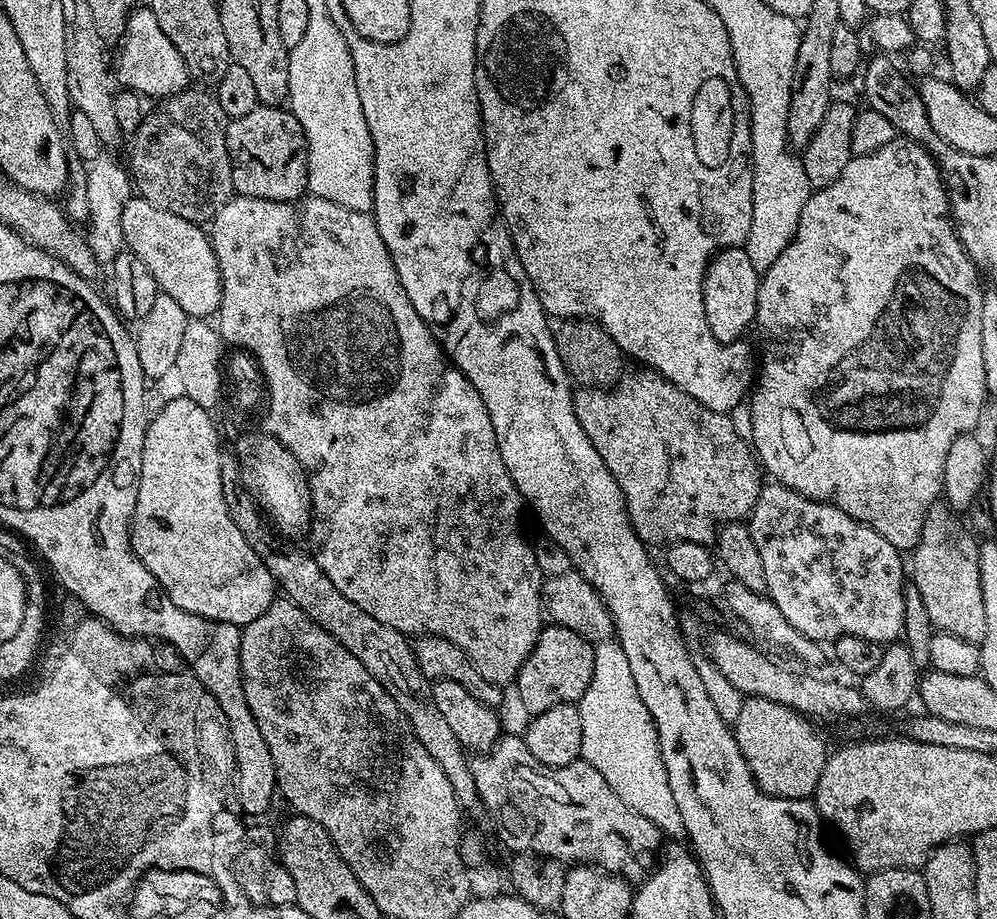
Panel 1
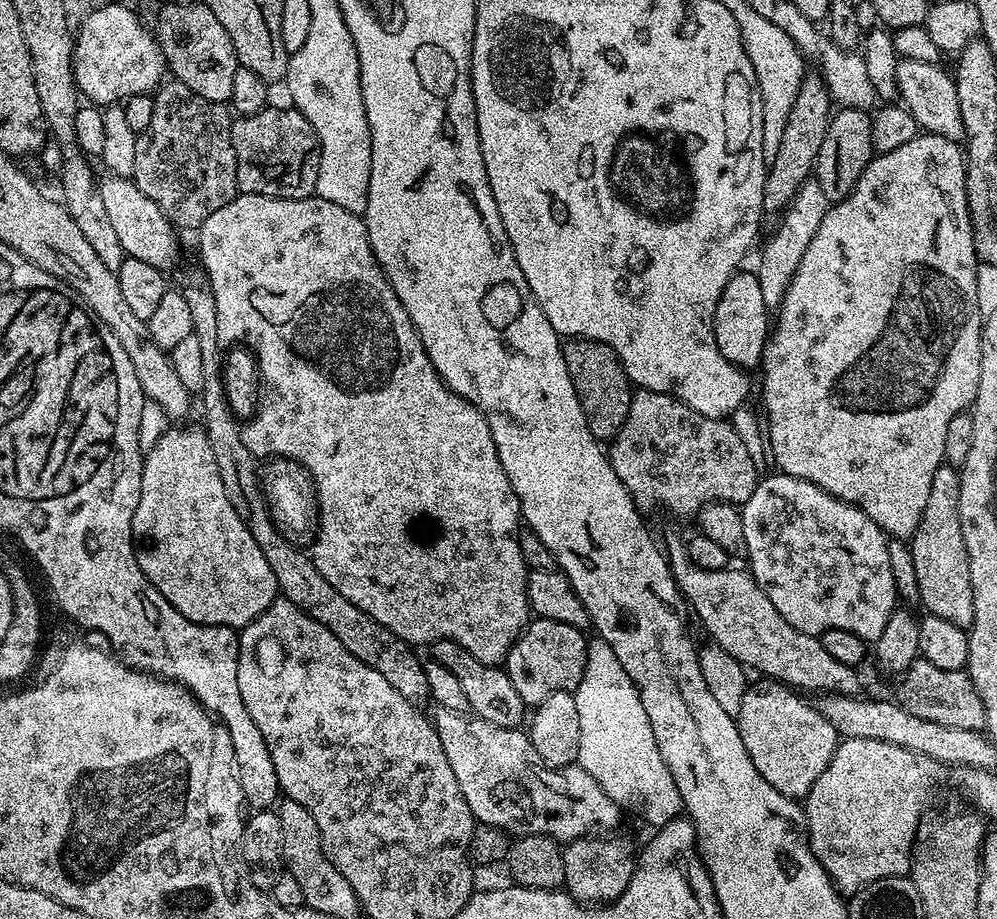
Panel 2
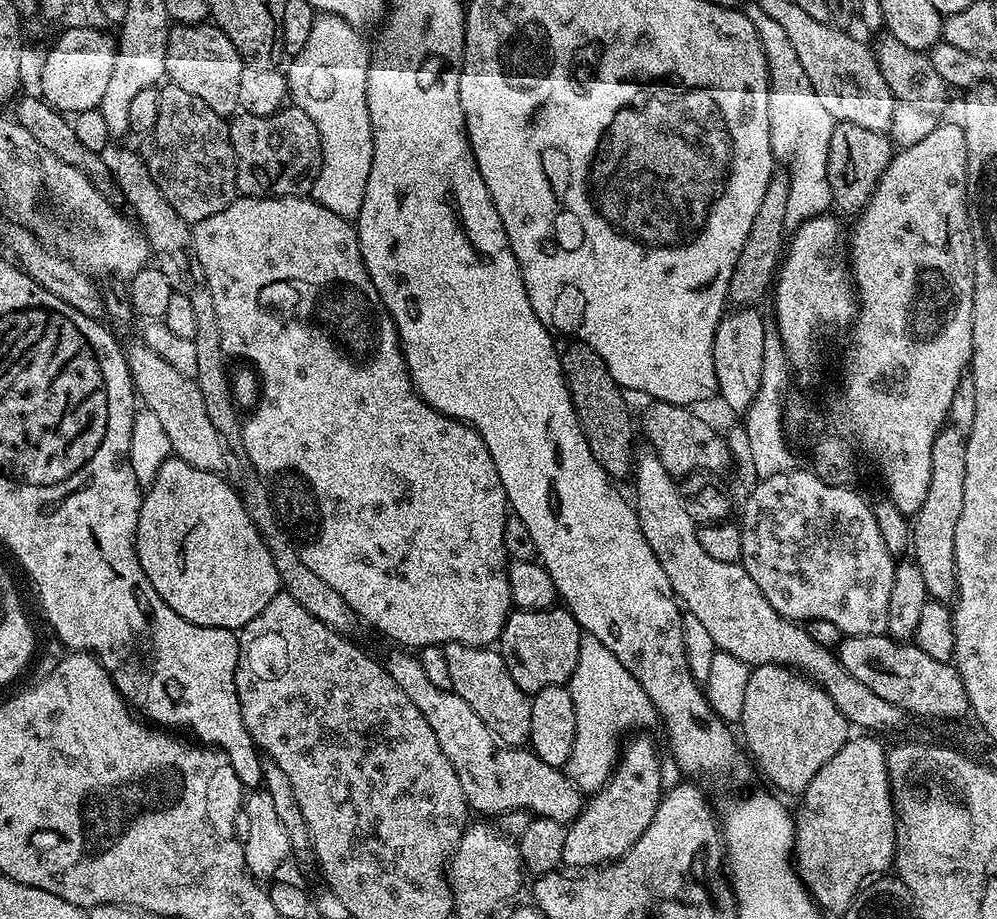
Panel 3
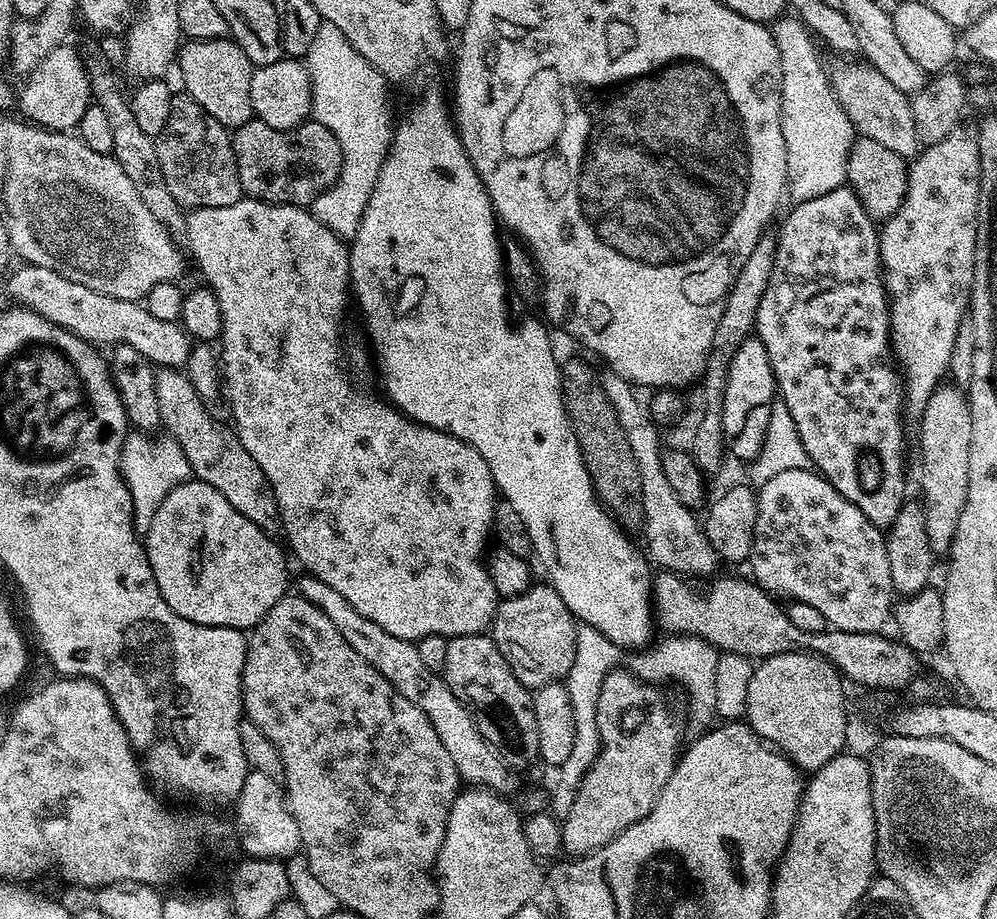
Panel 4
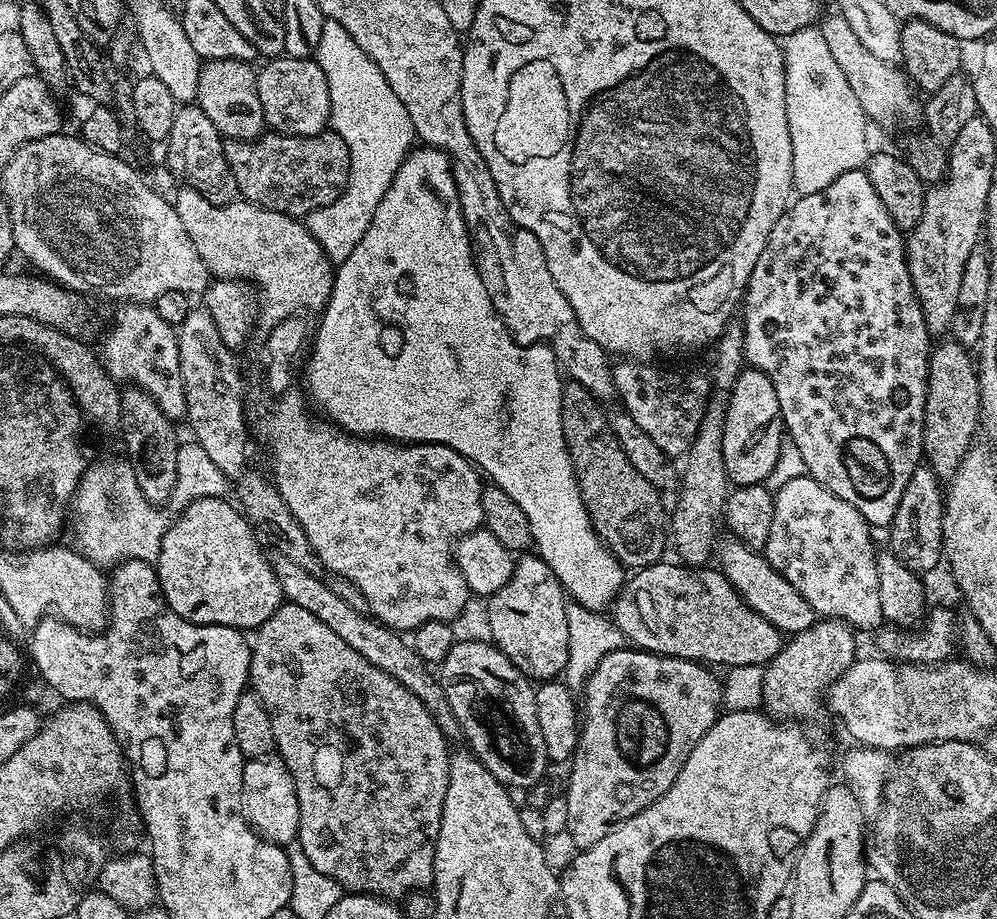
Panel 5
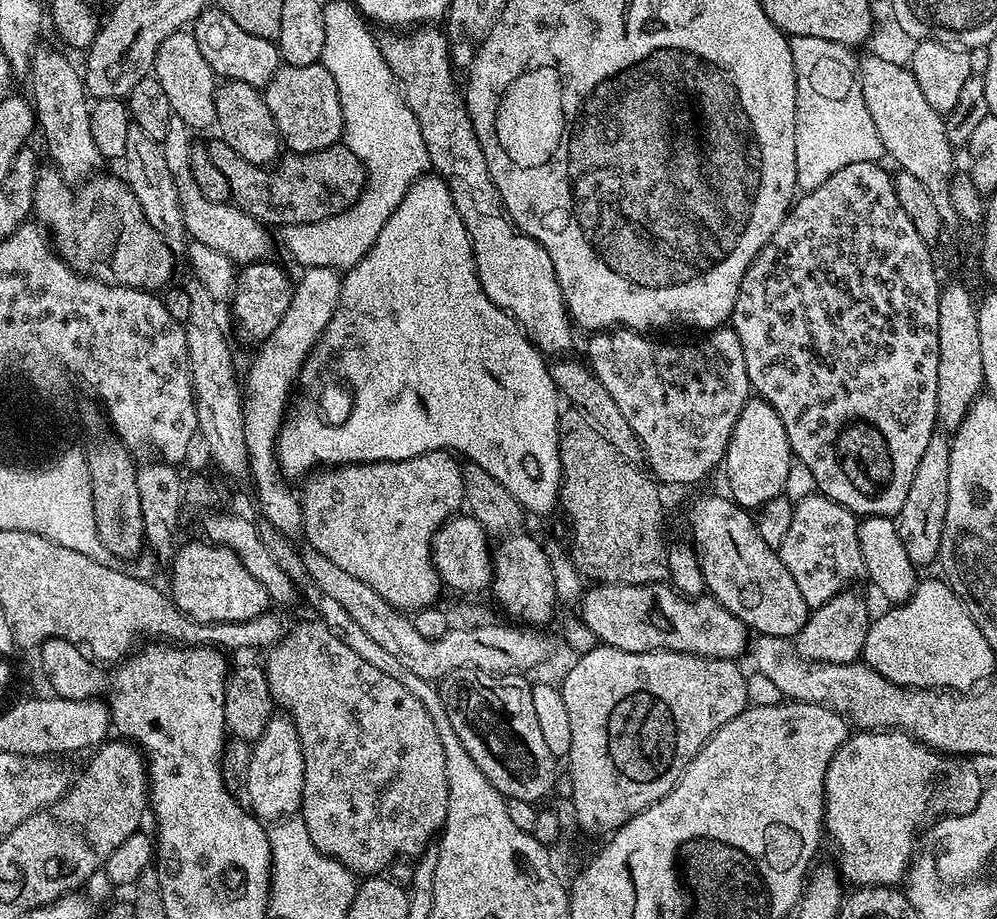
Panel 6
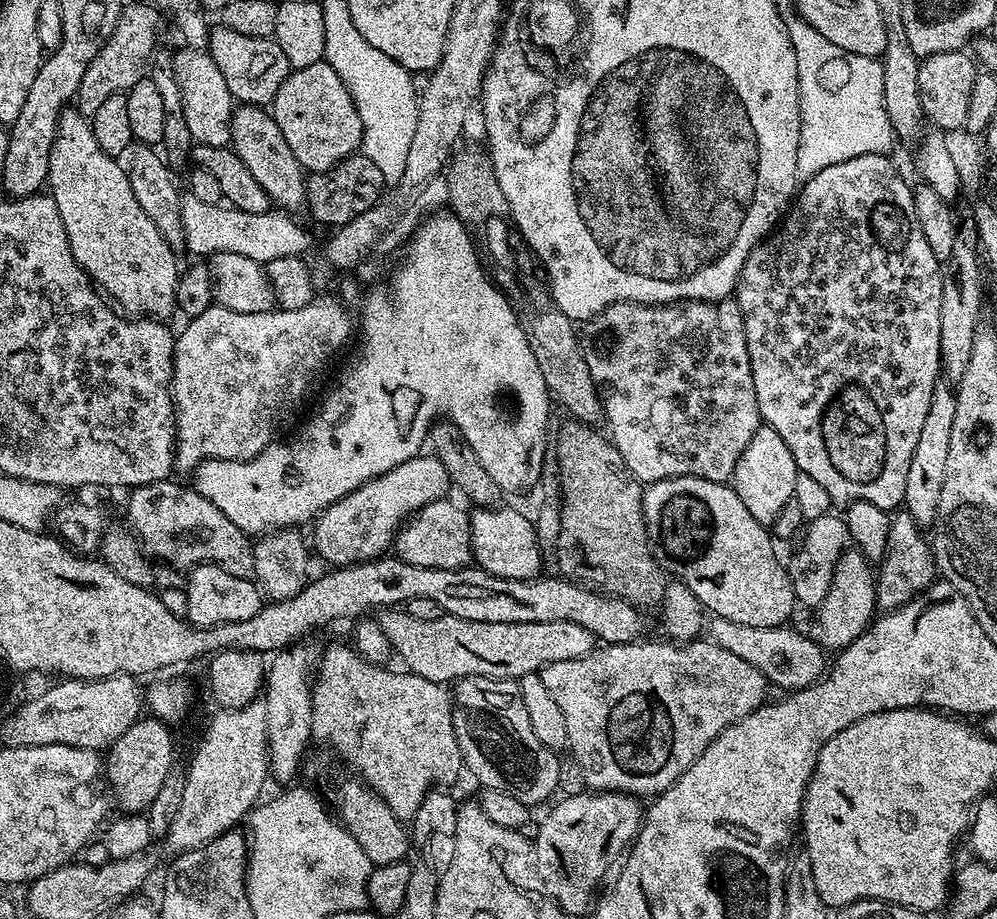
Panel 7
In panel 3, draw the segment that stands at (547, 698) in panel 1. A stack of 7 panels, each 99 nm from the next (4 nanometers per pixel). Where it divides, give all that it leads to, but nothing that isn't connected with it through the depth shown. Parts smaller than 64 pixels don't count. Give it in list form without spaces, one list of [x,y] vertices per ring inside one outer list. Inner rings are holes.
[[[567,607],[513,610],[504,623],[498,651],[510,670],[510,678],[514,678],[524,692],[535,694],[546,686],[567,685],[571,680],[574,666],[578,666],[581,635],[580,624]]]

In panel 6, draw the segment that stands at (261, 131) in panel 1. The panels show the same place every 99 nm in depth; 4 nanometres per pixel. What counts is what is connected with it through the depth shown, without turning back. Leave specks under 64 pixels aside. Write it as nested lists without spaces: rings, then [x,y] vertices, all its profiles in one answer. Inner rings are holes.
[[[216,138],[212,145],[207,145],[206,151],[214,162],[214,166],[218,166],[222,174],[226,174],[226,182],[230,182],[232,200],[236,207],[249,216],[255,216],[257,220],[268,226],[318,222],[334,214],[342,214],[342,210],[358,202],[358,198],[364,193],[368,183],[368,172],[364,169],[364,164],[358,158],[358,154],[350,151],[348,145],[343,142],[332,144],[326,150],[285,155],[275,166],[246,162],[246,158],[242,158],[242,154],[235,152],[223,138]]]

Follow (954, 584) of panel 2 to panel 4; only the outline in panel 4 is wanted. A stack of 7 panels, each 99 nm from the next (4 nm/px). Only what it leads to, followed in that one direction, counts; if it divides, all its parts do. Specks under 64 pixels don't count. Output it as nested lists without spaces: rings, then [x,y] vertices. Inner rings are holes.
[[[941,383],[930,394],[924,411],[918,417],[920,423],[920,492],[926,518],[926,538],[930,538],[933,553],[951,553],[954,542],[954,530],[958,530],[958,518],[962,518],[962,506],[968,501],[968,483],[970,482],[970,434],[972,419],[968,409],[968,397],[956,384]]]

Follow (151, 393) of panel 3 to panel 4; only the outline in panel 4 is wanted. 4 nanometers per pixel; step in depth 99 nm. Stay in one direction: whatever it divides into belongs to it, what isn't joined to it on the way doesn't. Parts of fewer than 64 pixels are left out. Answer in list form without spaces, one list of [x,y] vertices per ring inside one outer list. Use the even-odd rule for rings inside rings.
[[[160,368],[155,373],[158,414],[163,431],[182,446],[182,452],[192,466],[195,479],[206,482],[238,510],[254,526],[269,534],[279,533],[282,528],[280,507],[274,498],[274,490],[268,484],[262,466],[246,454],[246,446],[237,438],[231,427],[219,428],[214,417],[208,413],[209,405],[192,385],[183,371],[175,368]]]

